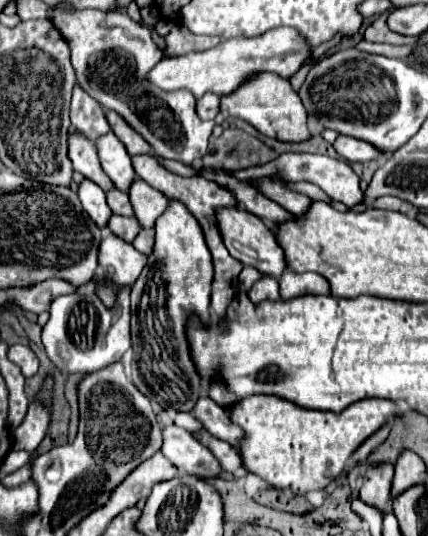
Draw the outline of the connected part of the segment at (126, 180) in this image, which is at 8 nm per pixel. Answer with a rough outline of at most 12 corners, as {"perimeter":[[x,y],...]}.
{"perimeter":[[112,131],[96,141],[102,169],[128,193],[136,173]]}

